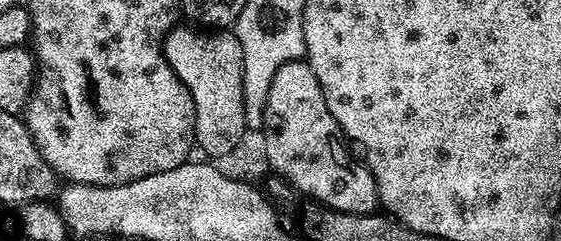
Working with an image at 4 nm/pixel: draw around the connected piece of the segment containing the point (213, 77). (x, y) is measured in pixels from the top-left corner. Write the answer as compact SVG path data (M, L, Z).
M183 24L172 27L165 34L161 43L161 50L167 63L170 64L171 70L186 84L186 88L194 100L195 128L193 139L195 145L199 149L201 147L211 156L211 159L217 160L224 155L233 155L243 135L248 131L242 91L242 72L244 71L242 68L242 44L238 43L236 34L230 30L207 32L193 27L190 28L183 26Z

